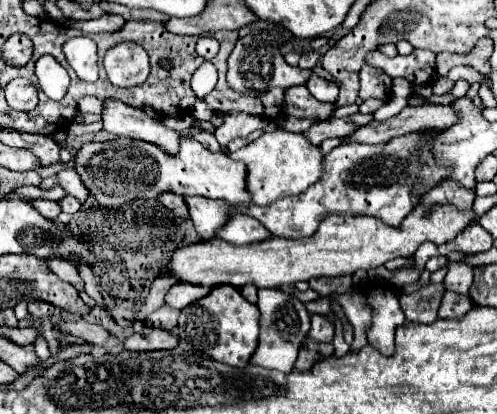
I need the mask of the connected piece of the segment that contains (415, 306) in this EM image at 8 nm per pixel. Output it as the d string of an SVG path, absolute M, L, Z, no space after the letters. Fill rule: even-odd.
M426 285L418 293L400 295L400 305L406 313L406 319L416 323L432 323L438 317L440 291L444 291L444 285Z

